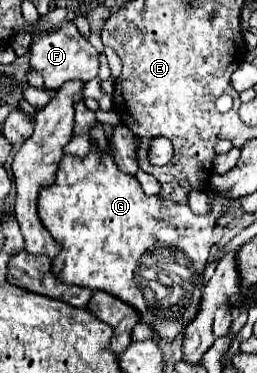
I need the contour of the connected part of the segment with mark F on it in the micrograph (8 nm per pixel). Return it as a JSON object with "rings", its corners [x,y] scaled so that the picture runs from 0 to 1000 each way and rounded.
{"rings":[[[253,56],[245,72],[198,83],[198,94],[167,94],[121,121],[121,180],[167,201],[183,239],[230,239],[268,212],[346,217],[381,204],[385,142],[339,115],[339,105],[300,83],[276,56]]]}

